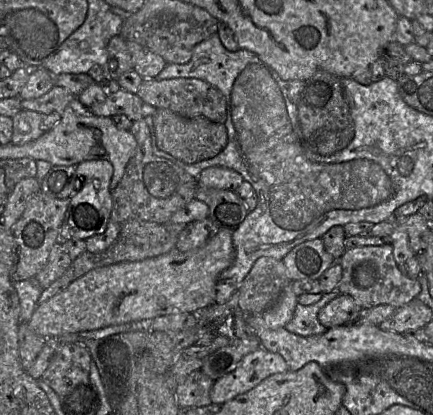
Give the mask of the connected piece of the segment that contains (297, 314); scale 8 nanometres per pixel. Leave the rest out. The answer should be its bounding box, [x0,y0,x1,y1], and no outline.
[285,288,339,336]

